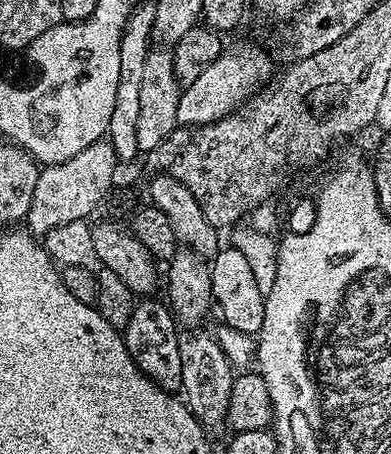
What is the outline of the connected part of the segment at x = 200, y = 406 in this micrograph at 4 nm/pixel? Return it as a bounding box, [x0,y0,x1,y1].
[179,330,235,430]

